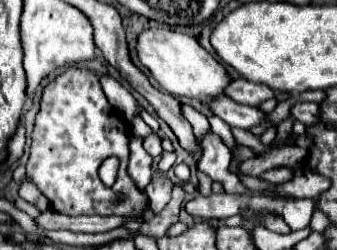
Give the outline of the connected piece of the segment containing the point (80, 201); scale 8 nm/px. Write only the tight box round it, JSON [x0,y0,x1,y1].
[28,69,148,215]

